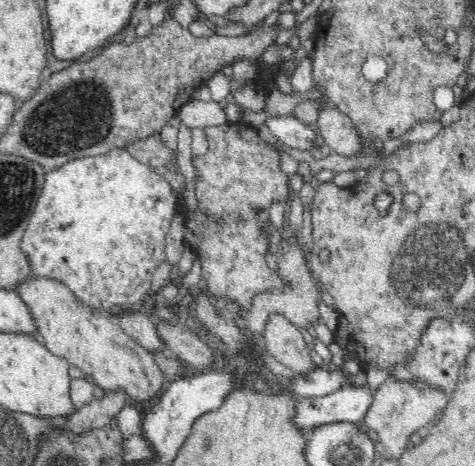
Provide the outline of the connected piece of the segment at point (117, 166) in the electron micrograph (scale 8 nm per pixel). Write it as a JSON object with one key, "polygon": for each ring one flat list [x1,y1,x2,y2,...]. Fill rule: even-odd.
{"polygon":[[113,147,106,154,76,158,76,160,66,162,64,166,46,171,42,190,34,202,33,212,23,233,22,242,20,242,22,251,30,259,29,276,46,277,60,281,80,299,80,302,97,310,106,310,122,304,139,307,149,296,152,274,156,272,156,268,160,267,165,260,166,234,168,234,172,219,176,216,175,205,177,201,178,197,175,196,172,187,168,185,168,181,158,171,154,171,148,165,136,160,126,151,126,148]]}

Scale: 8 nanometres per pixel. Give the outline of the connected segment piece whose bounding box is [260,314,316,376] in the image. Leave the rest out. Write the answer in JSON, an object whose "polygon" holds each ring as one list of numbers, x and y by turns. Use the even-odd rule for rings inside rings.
{"polygon":[[270,314,264,326,264,336,260,339,262,346,295,374,304,376,316,367,310,357,311,348,306,345,302,333,281,314]]}

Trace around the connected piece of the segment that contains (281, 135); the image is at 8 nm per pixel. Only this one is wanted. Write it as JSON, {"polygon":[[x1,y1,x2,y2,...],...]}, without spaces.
{"polygon":[[292,114,271,116,265,123,270,132,290,148,306,150,312,148,320,138,314,126,302,124]]}

